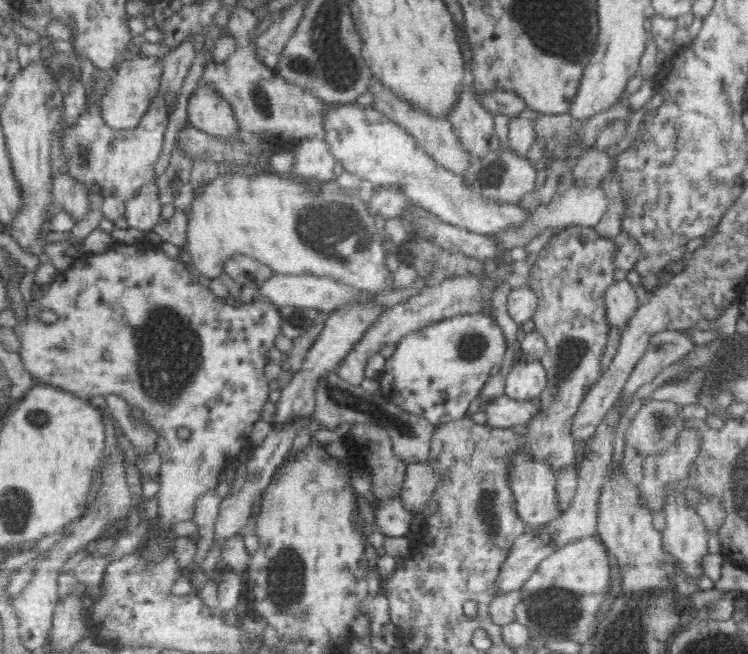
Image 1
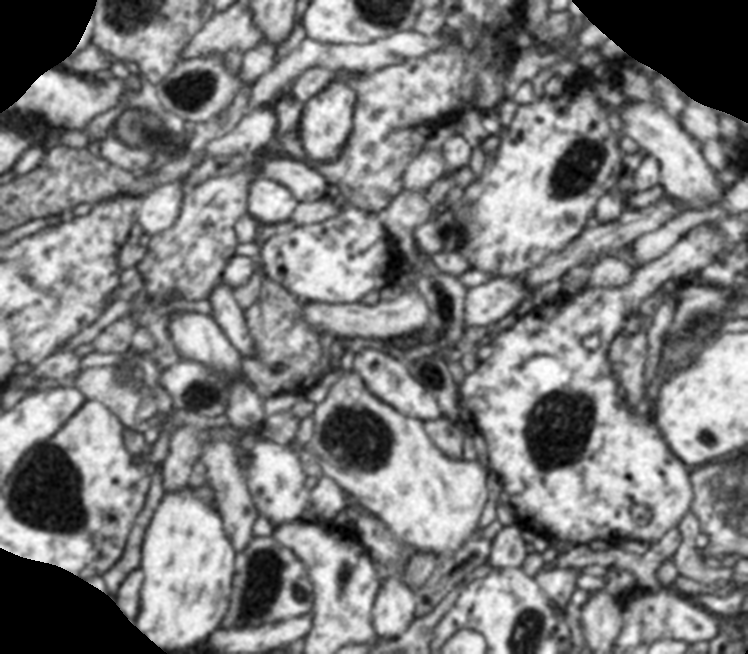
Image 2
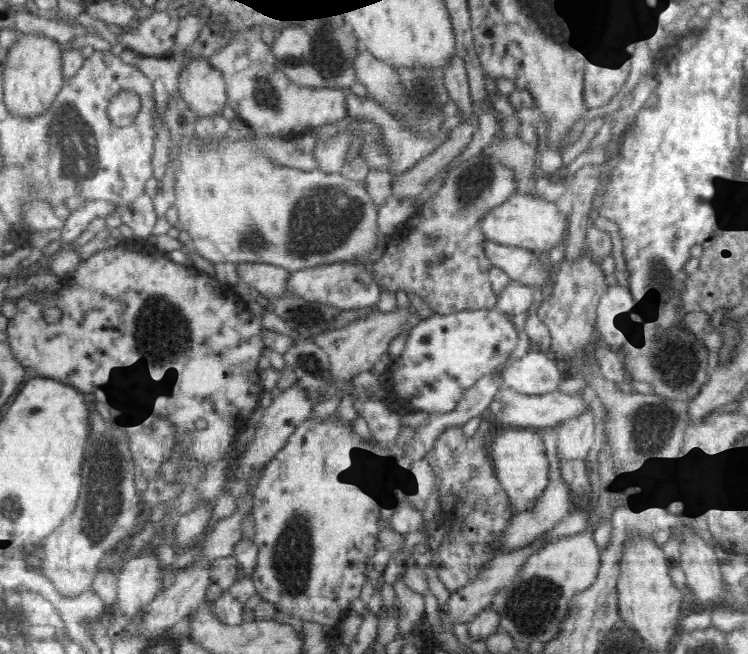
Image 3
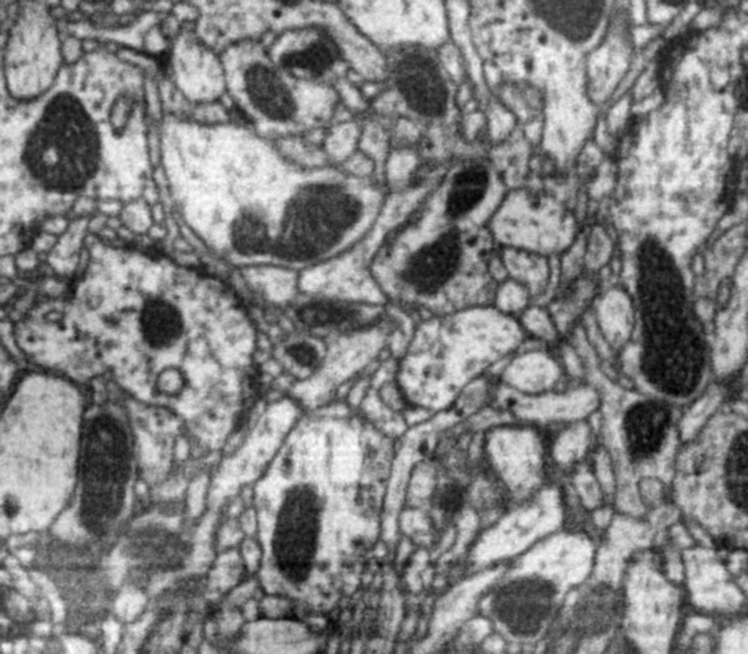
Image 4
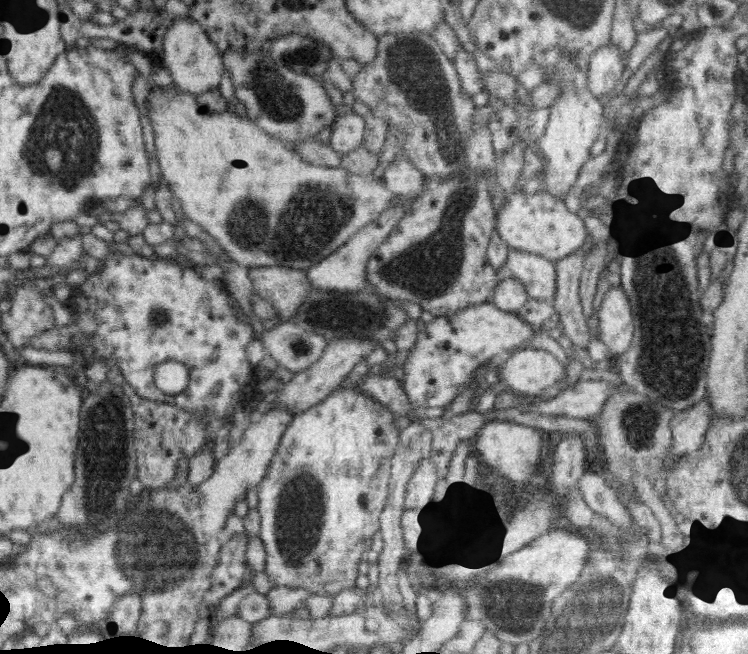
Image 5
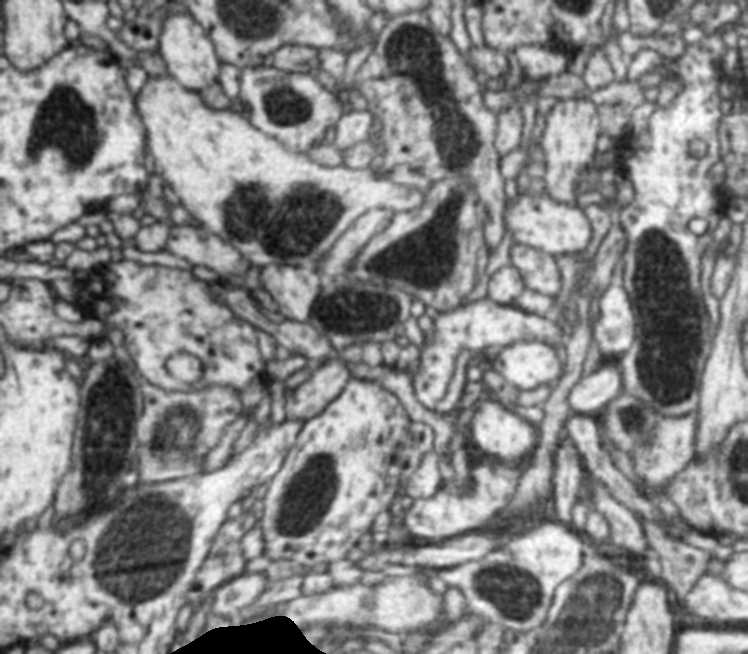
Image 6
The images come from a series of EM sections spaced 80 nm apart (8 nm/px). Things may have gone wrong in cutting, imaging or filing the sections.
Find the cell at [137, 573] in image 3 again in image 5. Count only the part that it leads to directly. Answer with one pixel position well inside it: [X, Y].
[126, 614]

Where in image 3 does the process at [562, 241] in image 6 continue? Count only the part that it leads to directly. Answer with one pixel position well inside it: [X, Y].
[527, 222]

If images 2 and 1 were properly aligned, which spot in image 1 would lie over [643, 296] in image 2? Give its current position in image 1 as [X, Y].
[165, 499]

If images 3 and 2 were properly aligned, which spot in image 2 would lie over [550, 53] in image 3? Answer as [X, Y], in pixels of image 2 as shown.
[78, 462]

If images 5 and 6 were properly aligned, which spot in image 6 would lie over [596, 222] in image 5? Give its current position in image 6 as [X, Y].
[595, 217]

